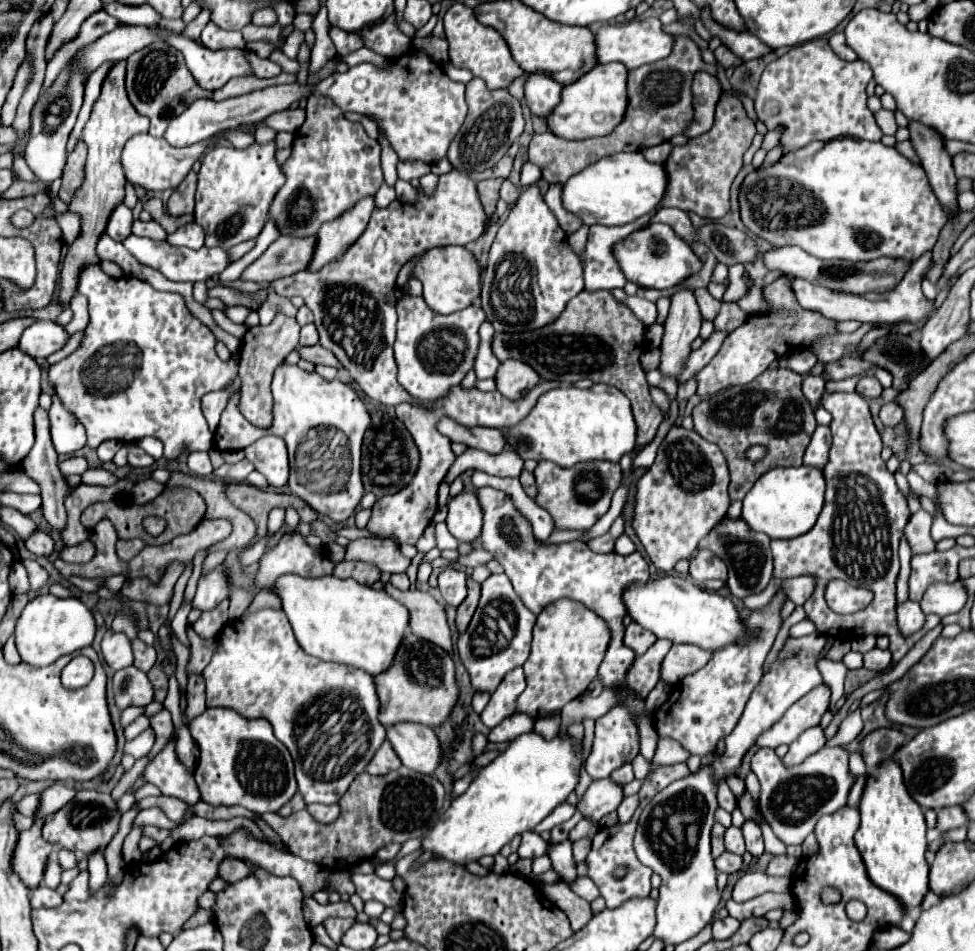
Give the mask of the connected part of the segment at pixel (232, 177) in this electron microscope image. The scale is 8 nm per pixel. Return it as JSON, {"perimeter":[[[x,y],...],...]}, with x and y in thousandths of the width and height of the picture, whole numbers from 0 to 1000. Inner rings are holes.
{"perimeter":[[[261,149],[250,158],[222,154],[211,160],[211,164],[207,166],[207,177],[203,181],[199,231],[207,238],[213,261],[228,259],[236,263],[238,259],[267,246],[267,242],[275,233],[277,210],[293,191],[285,170],[281,168],[281,160],[281,149],[275,149],[271,154]]]}

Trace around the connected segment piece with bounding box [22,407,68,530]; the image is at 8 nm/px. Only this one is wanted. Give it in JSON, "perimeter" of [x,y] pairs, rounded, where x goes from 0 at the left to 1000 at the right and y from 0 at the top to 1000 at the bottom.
{"perimeter":[[[39,428],[35,433],[35,451],[36,465],[31,473],[31,477],[23,484],[23,494],[39,507],[41,511],[41,519],[43,519],[43,536],[45,536],[45,545],[49,547],[49,551],[57,557],[64,557],[68,551],[68,534],[66,534],[66,519],[68,519],[68,507],[64,503],[64,496],[59,494],[59,477],[55,473],[53,461],[51,461],[51,442],[49,442],[49,433]]]}

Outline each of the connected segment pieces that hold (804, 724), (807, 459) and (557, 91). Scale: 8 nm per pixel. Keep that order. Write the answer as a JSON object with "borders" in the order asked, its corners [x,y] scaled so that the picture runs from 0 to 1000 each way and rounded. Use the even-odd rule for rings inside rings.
{"borders":[[[[841,719],[839,723],[823,732],[818,738],[814,738],[806,747],[806,751],[777,776],[775,784],[796,787],[800,782],[812,782],[827,766],[833,766],[841,759],[841,753],[849,742],[851,742],[851,723]]],[[[839,448],[829,471],[825,477],[825,490],[835,490],[835,492],[845,492],[849,486],[849,475],[853,469],[853,456],[849,448]]],[[[544,78],[537,95],[544,118],[554,124],[562,124],[568,118],[568,114],[574,107],[574,99],[576,99],[576,90],[564,84],[564,80],[556,80],[556,78]]]]}

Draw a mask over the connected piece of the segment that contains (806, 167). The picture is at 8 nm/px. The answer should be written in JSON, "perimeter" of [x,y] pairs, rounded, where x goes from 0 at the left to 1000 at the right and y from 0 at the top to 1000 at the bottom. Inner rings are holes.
{"perimeter":[[[857,145],[851,149],[831,149],[827,156],[814,160],[814,162],[806,162],[802,164],[794,175],[784,177],[784,179],[775,179],[769,181],[761,193],[759,200],[759,227],[761,233],[779,250],[788,252],[794,259],[821,259],[823,263],[827,263],[829,267],[843,271],[843,273],[872,273],[872,275],[892,275],[898,271],[917,271],[917,273],[927,273],[927,275],[937,275],[942,273],[948,265],[956,263],[964,242],[970,238],[970,233],[974,231],[974,221],[970,221],[964,210],[960,208],[952,185],[948,181],[948,177],[944,172],[937,172],[935,168],[931,168],[929,164],[925,164],[917,154],[907,154],[905,149],[892,149],[892,147],[880,147],[880,145]]]}

